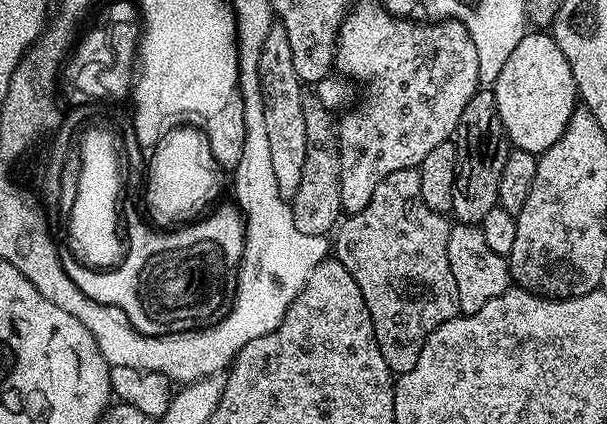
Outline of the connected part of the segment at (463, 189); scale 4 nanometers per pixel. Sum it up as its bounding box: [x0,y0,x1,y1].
[451,88,510,226]

